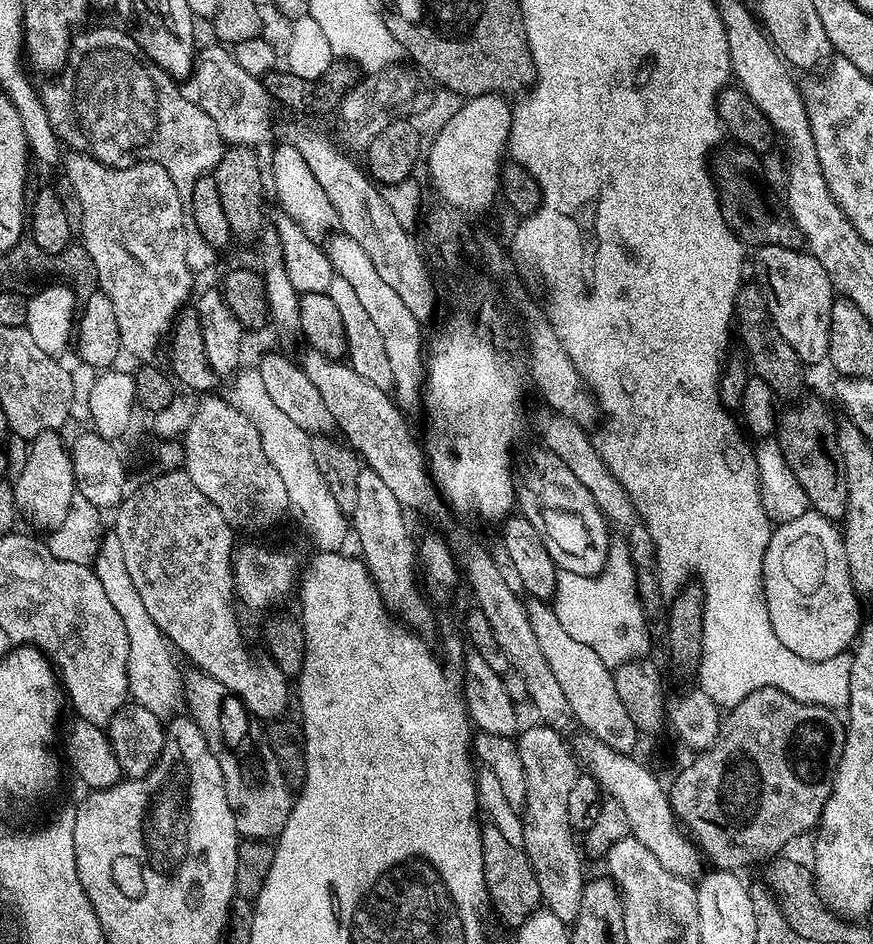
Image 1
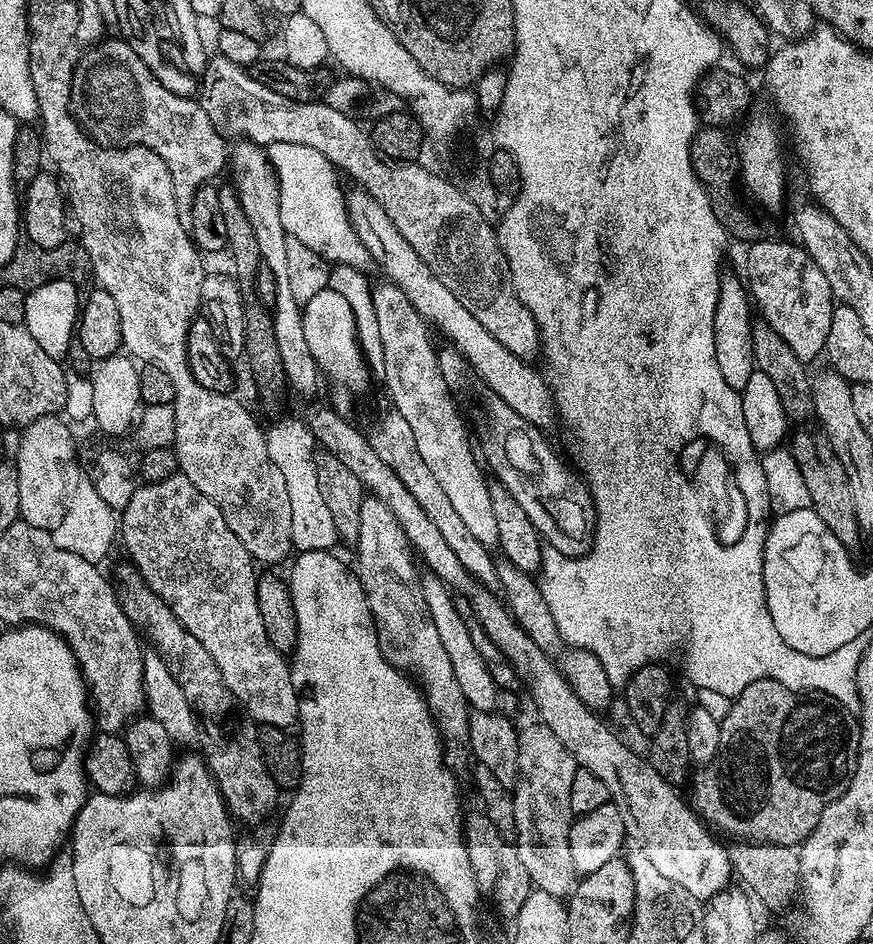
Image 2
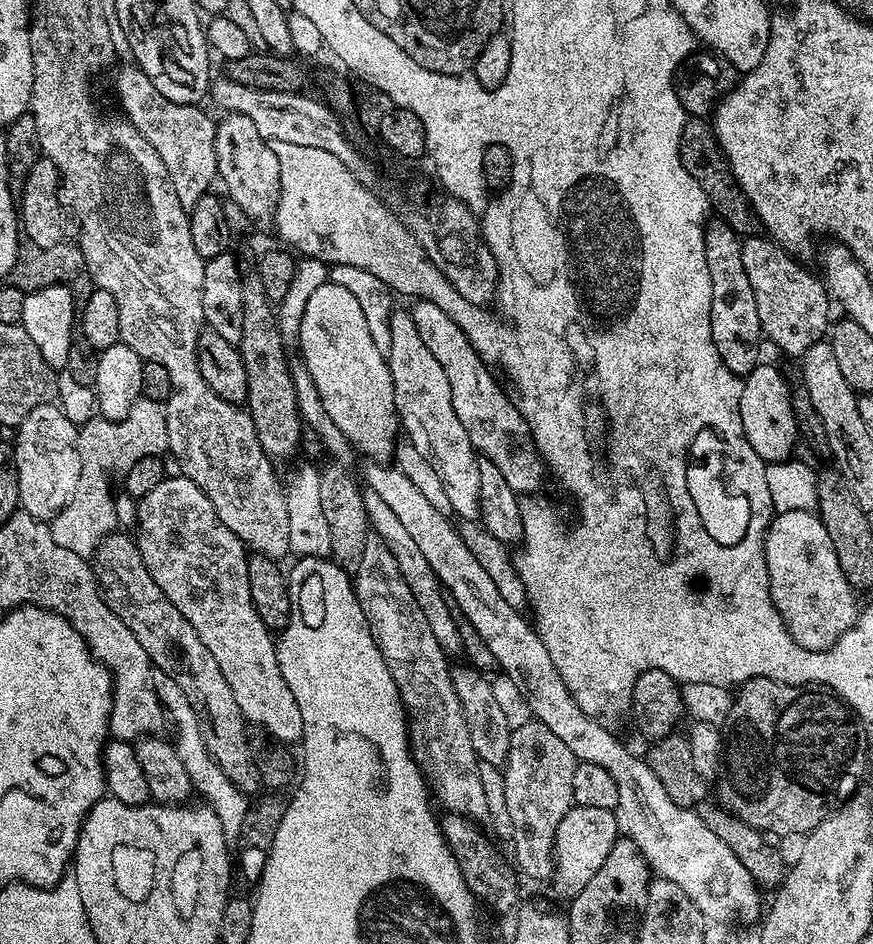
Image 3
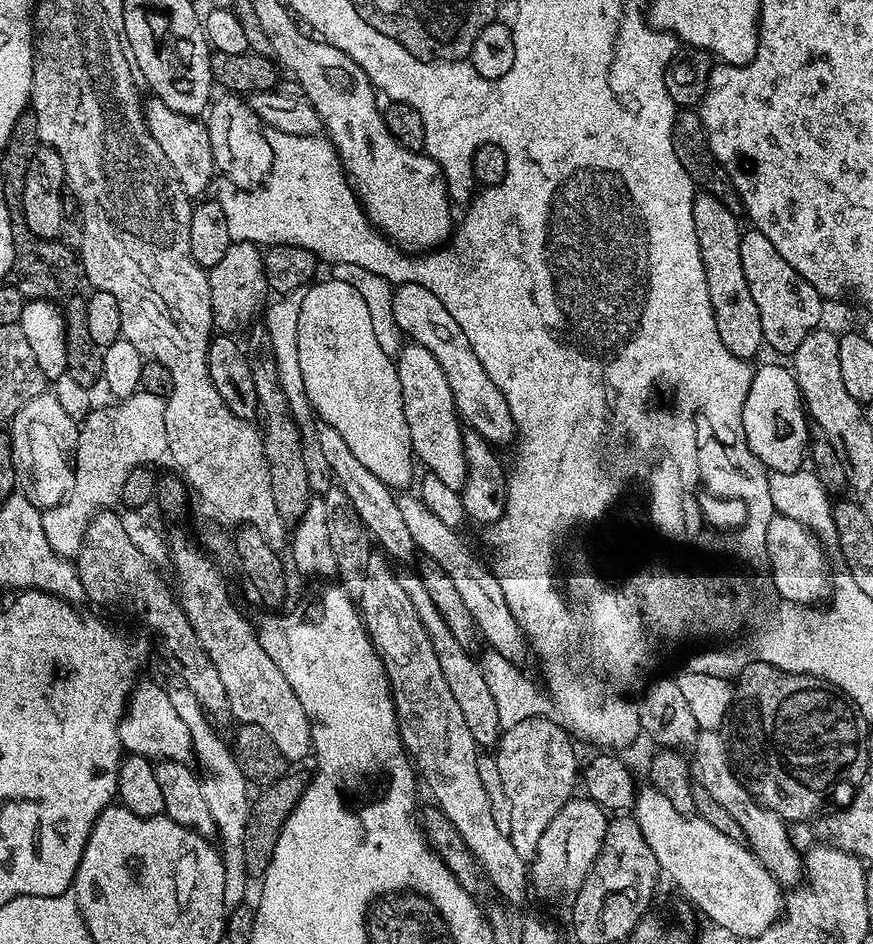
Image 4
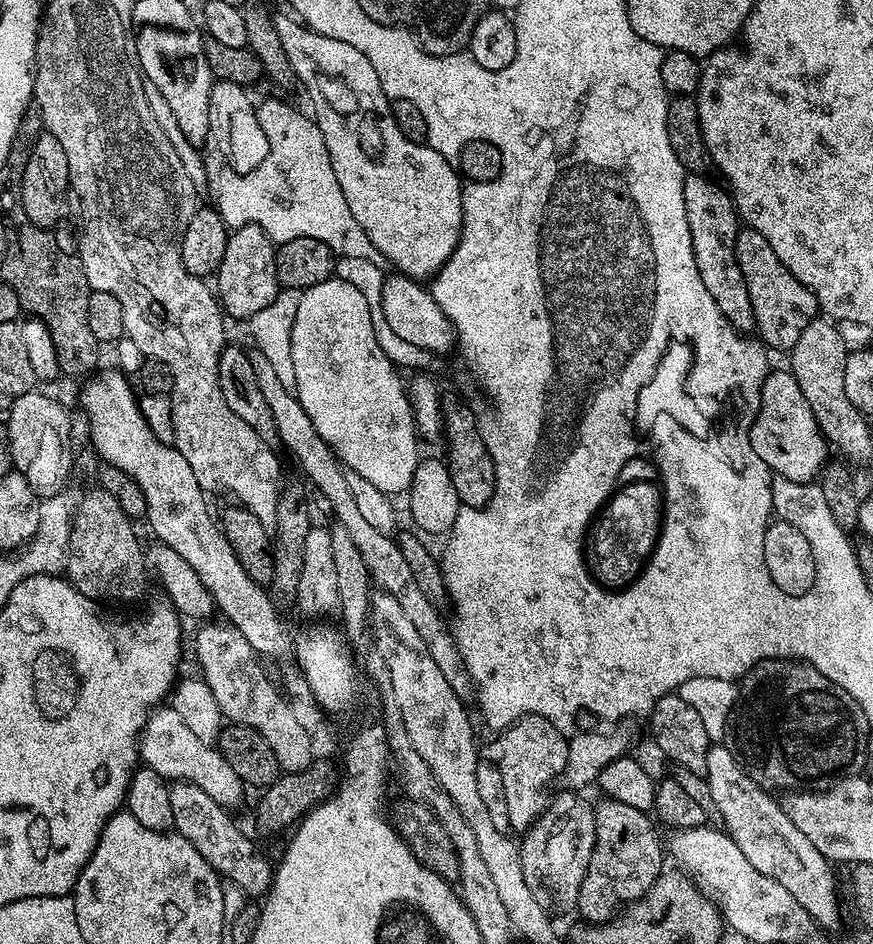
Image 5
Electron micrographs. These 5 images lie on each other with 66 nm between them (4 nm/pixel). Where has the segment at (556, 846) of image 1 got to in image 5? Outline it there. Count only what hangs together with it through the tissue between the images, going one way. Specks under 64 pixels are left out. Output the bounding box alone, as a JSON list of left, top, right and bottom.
[499,716,568,834]

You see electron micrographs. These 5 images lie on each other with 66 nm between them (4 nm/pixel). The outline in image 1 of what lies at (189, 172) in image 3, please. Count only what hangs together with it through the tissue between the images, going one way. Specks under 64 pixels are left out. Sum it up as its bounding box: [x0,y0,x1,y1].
[38,27,226,274]

